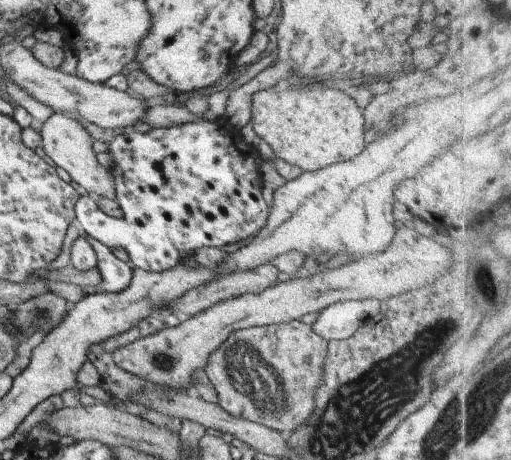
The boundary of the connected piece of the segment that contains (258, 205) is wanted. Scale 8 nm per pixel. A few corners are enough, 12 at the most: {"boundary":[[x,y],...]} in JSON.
{"boundary":[[218,121],[112,138],[122,218],[82,232],[135,268],[256,236],[252,152]]}

